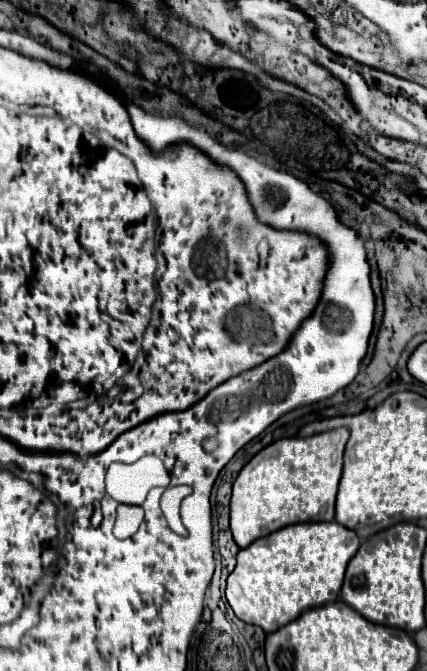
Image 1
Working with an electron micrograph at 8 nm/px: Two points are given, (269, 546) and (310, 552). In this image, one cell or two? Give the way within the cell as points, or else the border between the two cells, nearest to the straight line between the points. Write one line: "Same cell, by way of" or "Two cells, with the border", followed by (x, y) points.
Same cell, by way of (287, 547), (298, 539)

